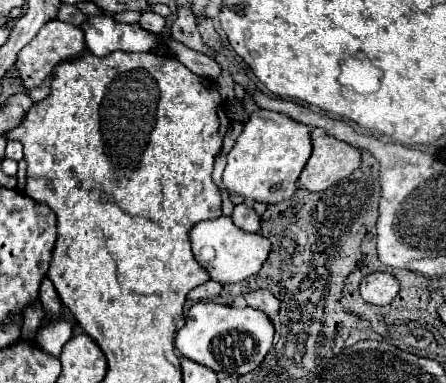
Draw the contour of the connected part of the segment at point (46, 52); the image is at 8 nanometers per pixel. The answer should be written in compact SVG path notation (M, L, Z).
M52 19L50 23L46 23L40 33L26 45L22 47L22 51L18 53L18 59L16 59L16 69L24 81L24 87L26 89L34 89L38 87L50 73L52 69L68 59L68 57L76 57L80 55L82 51L86 49L86 43L84 43L84 33L80 27L74 27L70 23L64 23L64 21L58 21L58 19Z

